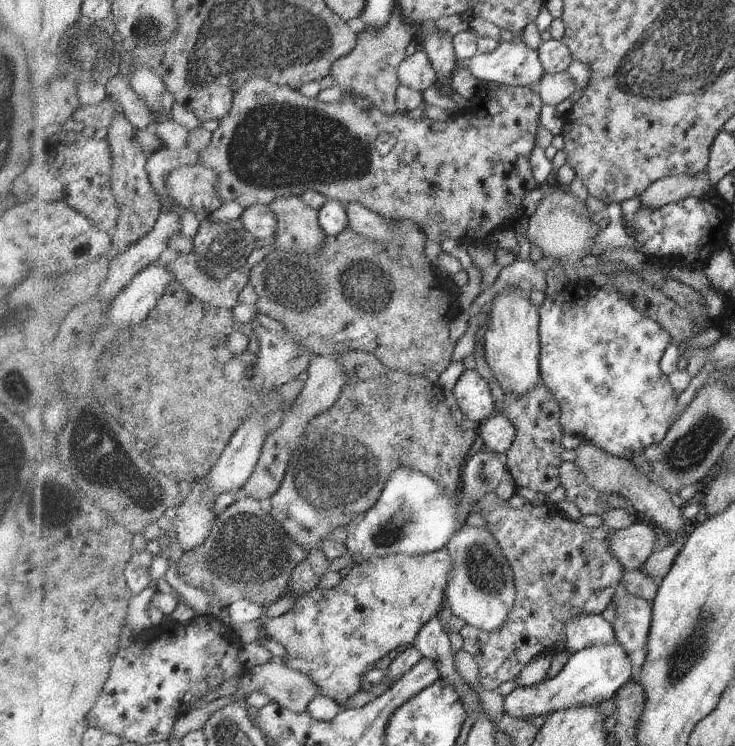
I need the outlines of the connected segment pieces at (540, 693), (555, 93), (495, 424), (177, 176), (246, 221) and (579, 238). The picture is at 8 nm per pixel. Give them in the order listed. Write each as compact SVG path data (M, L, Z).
M618 639L612 644L583 648L571 654L568 662L554 678L530 687L516 687L508 693L504 697L504 710L511 717L520 720L552 714L570 706L600 704L612 698L618 689L632 680L632 666L626 649L622 648Z
M564 71L556 74L543 73L540 82L533 89L540 96L543 106L556 107L563 100L568 100L570 94L578 88L575 80Z
M500 412L480 422L476 431L483 438L484 447L501 458L512 446L516 434L514 424Z
M202 162L180 165L168 176L168 197L190 211L214 213L222 206L218 174Z
M254 205L246 209L241 222L246 231L262 242L273 240L279 228L278 216L271 205Z
M555 188L540 202L538 210L529 216L528 230L525 236L528 242L533 246L538 246L545 256L558 259L573 252L584 256L591 240L588 228L595 219L580 199L577 199L572 193L568 194L562 189Z

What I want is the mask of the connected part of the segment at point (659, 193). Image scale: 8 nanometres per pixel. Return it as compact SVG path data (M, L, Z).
M707 171L700 176L688 178L687 176L675 176L657 180L639 196L639 206L635 214L640 214L644 208L656 212L668 204L682 202L688 197L701 196L711 188Z

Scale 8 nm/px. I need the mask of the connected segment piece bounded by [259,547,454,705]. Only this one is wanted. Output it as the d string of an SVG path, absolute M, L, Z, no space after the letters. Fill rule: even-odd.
M441 548L430 554L409 555L396 553L384 557L370 557L353 563L349 574L338 585L328 589L300 591L297 587L288 596L295 599L292 609L267 622L259 641L274 638L286 650L284 664L292 670L300 670L318 684L320 695L334 699L338 704L351 700L362 687L362 676L376 666L374 662L392 652L400 644L405 645L416 638L421 627L446 605L446 588L450 585L452 556L449 548Z

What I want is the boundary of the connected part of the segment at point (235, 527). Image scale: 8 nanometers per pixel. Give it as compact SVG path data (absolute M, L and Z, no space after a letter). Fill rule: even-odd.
M241 494L236 503L219 515L212 536L200 548L185 553L179 560L175 571L183 575L184 580L194 587L216 594L225 609L244 599L267 607L271 602L280 598L282 590L286 590L294 566L304 556L308 556L308 551L309 547L304 552L304 547L300 548L294 544L294 540L286 534L282 524L274 518L270 508L262 506L261 500Z

